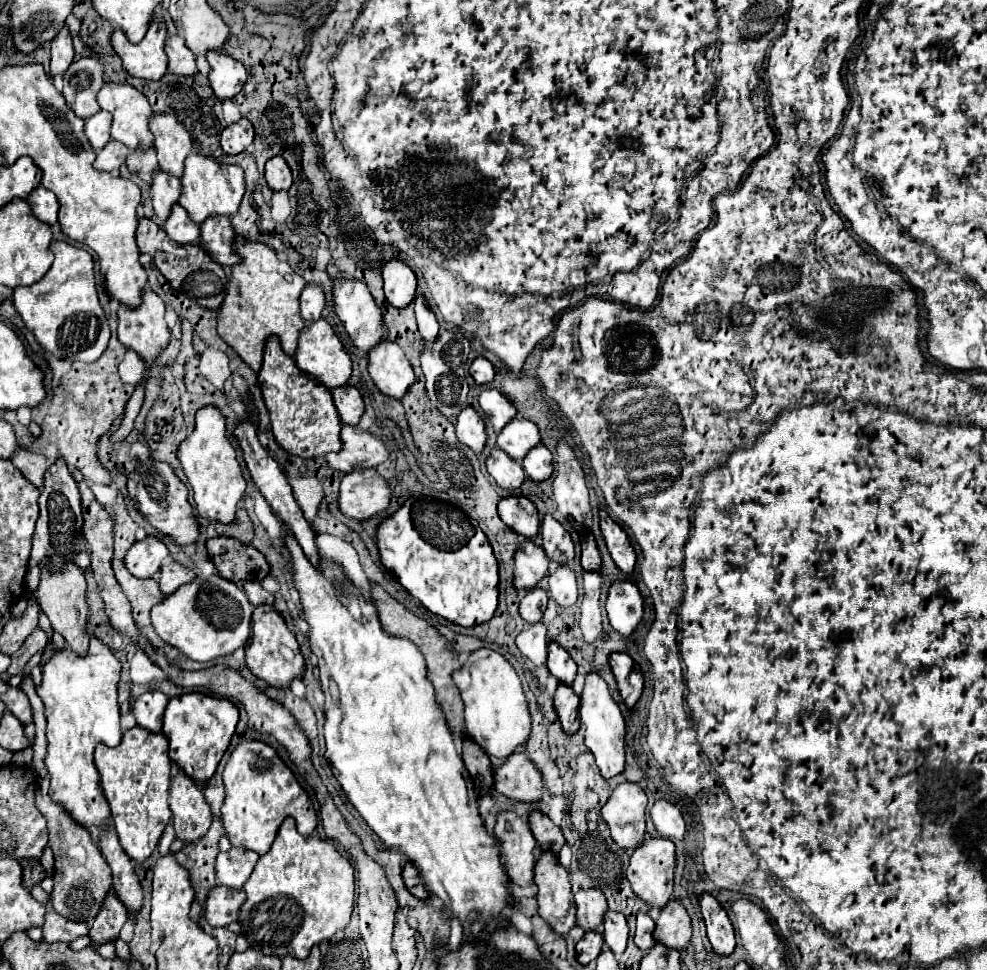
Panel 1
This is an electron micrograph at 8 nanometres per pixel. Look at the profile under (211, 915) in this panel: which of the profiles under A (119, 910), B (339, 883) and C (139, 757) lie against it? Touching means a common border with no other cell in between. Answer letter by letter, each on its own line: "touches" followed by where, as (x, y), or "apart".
A: apart
B: touches (242, 904)
C: apart

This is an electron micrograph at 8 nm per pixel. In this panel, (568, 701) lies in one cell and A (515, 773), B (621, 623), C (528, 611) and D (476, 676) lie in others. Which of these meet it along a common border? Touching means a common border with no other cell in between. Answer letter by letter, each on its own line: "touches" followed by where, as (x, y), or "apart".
A: apart
B: apart
C: apart
D: apart

